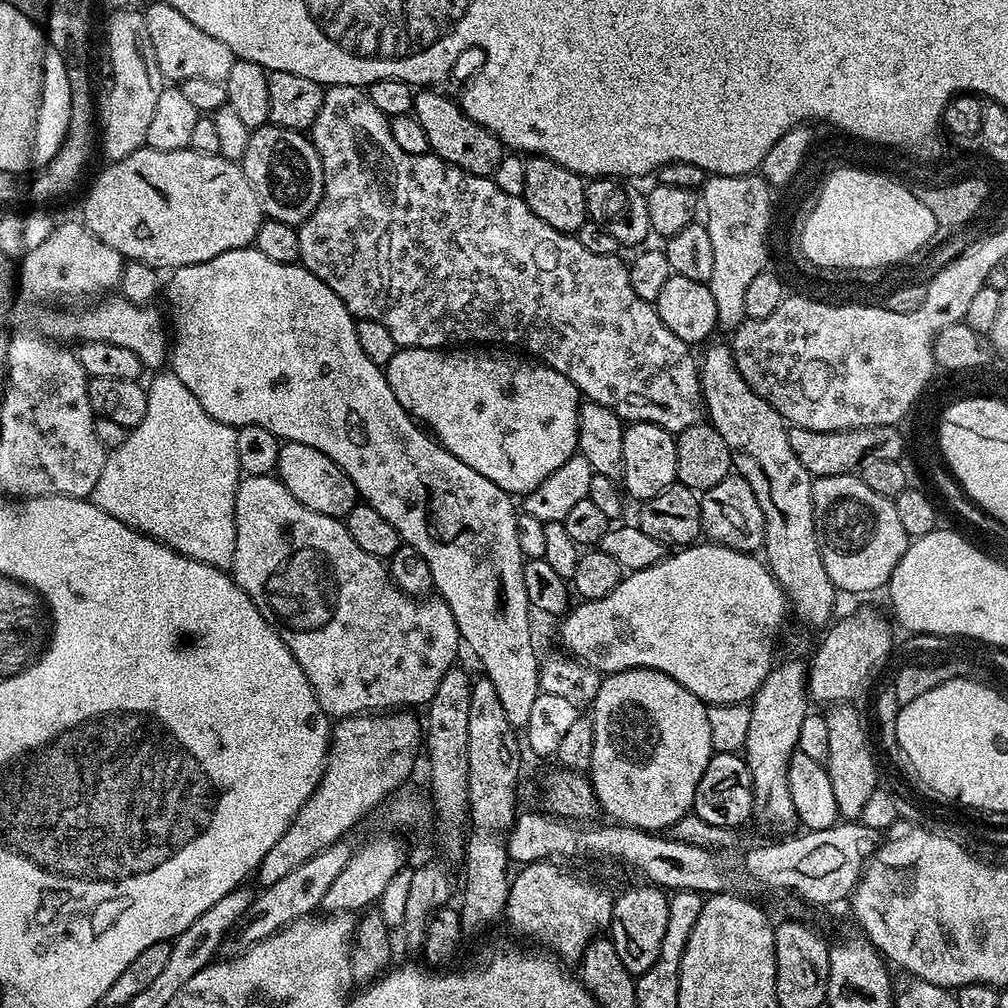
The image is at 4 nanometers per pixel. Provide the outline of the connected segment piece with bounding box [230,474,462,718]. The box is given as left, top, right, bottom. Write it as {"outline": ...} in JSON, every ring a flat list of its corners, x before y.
{"outline":[[275,475,244,476,236,487,234,514,236,515,236,537,230,575,236,581,236,585,252,599,254,606,262,614,262,618,266,618,268,623,276,629,282,642,286,642,290,654,294,654,298,666,302,666,302,674,306,674,318,698,318,706,329,718,379,714,385,710,412,710,417,707,415,704,424,706,434,698,434,690,438,690,438,682,442,682,444,675,457,663,456,651,462,648,460,631,454,622,454,614,450,614,450,606,446,606,444,600,413,598,407,592,400,591,392,583,385,561,374,554,366,554,366,550,362,550,362,546,358,546,358,542,350,538,350,530,343,519,318,514,302,506,302,502,298,502,298,498,294,498,294,494,290,494,290,490,286,490,284,483]]}

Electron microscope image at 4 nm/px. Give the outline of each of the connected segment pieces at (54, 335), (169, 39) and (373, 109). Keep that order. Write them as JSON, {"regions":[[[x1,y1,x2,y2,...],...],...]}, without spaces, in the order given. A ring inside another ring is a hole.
{"regions":[[[119,294,109,295,101,299,100,305,93,312,80,312,76,320,66,313,52,312,48,316,47,335,57,342,72,342,77,336,77,341,83,342,114,342,114,346,126,346,130,354,134,354,144,363,145,369,156,370,160,364,169,359,170,356,170,336,166,331,166,324,160,321,160,316,155,312,155,307,135,304,124,299]],[[156,2,143,9,146,31,150,34,150,46,154,46,154,58,158,58,158,70,168,82,179,82,186,78,210,78,223,82,230,74,233,62,232,51,226,42,210,38,206,30,198,30,186,14,178,14,174,6]],[[334,84,325,91,322,110,318,110,318,118,314,118,310,129,312,145,315,146,318,158,322,162,324,189,314,214,310,214,310,218,306,218,304,223,299,225,299,263,309,268,322,282,326,282,326,286,330,286,330,290,334,290,334,294,342,298,344,305,352,311,353,317,382,322,382,326,390,326,390,334,398,346,401,342,414,342,414,348,477,344,515,346,517,349,527,350,535,359,570,378,577,392,614,410,625,422,650,422,662,426,673,434,686,430,686,426,691,424,701,423,705,407,700,390,697,357,695,355,692,357,693,349,689,344,682,342,682,338,670,334,670,330,666,330,666,322,658,318,655,307,649,301,638,298,638,294,634,294,634,288,630,286,628,277,628,264,620,261,619,255,593,254,591,250,586,250,586,246,582,246,579,235,554,230,554,226,542,222,542,218,538,218,538,214,534,214,530,206,526,206,523,196,506,194,506,190,498,190,492,176,475,176,464,172,458,166,446,163,435,154,427,156,406,154,406,150,402,150,394,143,388,122,389,117,381,108,374,106,374,102,363,87,354,84],[412,300,416,302,414,308,422,308,418,310,418,314,420,320,424,318,424,322,418,322,416,324,418,330,412,336,408,336,408,330,404,330,400,320,412,310,410,304]]]}

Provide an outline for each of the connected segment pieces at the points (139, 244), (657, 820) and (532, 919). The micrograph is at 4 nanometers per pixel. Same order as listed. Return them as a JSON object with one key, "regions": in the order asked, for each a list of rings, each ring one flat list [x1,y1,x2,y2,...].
{"regions":[[[150,147,139,148,121,160,111,161,96,176,96,181,88,188,88,197,84,200,84,216,82,223,93,232,107,246,112,247,120,254,125,261,137,260,143,264,148,264,157,270,175,270,182,266,191,264,201,264,210,262,210,258,218,258,218,254,226,254,230,250,247,248,253,243,260,229,260,221,265,219,264,209,260,206,260,199,256,197,256,191,252,189,252,183,244,176,243,167,237,161,228,160,222,155,211,156,210,154,198,154,193,148,183,148,182,150,154,150]],[[631,668,601,679,598,694,590,706,594,730,590,779,596,800,605,813,612,815,609,817,613,821,656,834,671,829,678,818,692,812,698,782,702,782,702,774,714,755,707,712,704,701,686,690,686,686,653,668]],[[551,859,535,860,532,864,525,864,519,869,520,873,511,877,508,886,508,901,504,907,503,919,520,936,533,936,541,940,545,949,551,950,561,961,579,961,585,946,592,937,601,935,612,922,613,893,608,893,600,884,563,868,563,863,553,862]]]}

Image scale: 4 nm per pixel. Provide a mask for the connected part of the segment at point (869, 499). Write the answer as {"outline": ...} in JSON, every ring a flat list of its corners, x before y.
{"outline":[[856,474,813,479,812,501,816,537,832,585,841,593,883,589,910,543,895,503,887,496,874,494]]}

